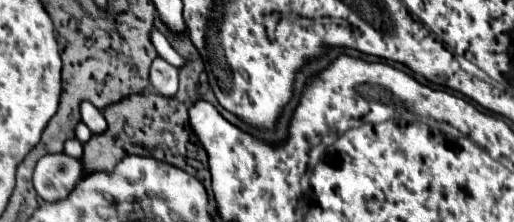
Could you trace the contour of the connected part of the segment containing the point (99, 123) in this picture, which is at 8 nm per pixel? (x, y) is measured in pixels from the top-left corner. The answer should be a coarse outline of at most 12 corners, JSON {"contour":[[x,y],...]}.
{"contour":[[82,102],[82,122],[92,134],[106,132],[108,124],[98,108]]}

